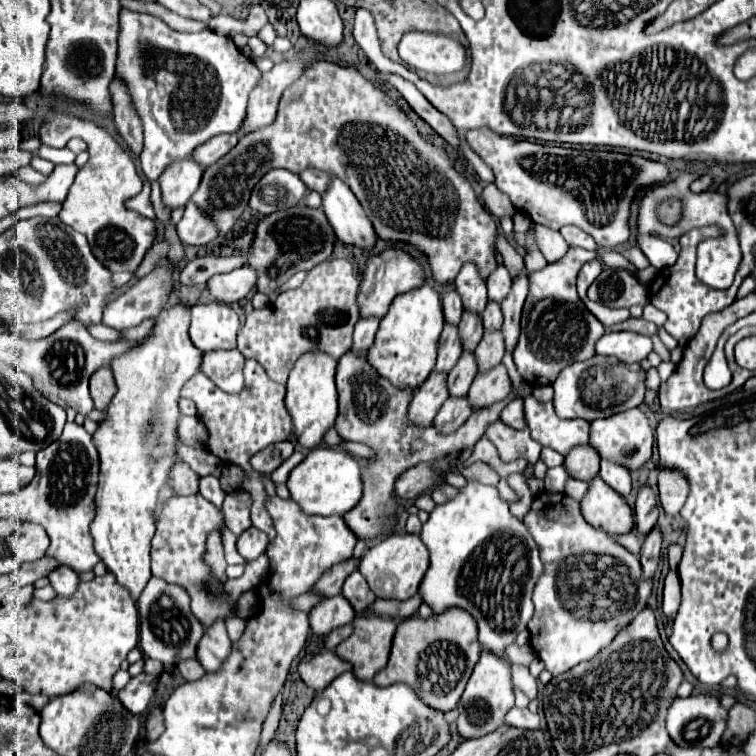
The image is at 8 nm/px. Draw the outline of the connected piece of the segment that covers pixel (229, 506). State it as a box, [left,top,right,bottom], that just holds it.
[222,488,252,536]

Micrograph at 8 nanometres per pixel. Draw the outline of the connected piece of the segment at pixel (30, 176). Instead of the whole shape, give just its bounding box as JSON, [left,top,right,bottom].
[16,166,46,184]

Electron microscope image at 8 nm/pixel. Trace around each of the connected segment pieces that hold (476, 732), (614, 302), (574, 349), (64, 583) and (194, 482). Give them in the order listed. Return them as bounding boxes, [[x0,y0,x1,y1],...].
[[456,652,514,740],[588,266,648,308],[514,248,606,384],[48,566,80,596],[170,462,198,494]]

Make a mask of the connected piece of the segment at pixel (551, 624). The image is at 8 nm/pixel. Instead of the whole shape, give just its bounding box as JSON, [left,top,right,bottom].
[524,492,652,676]

